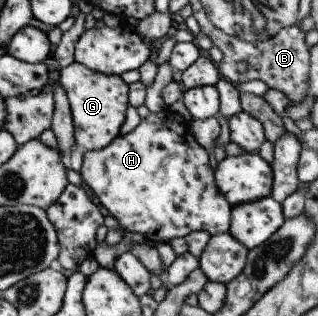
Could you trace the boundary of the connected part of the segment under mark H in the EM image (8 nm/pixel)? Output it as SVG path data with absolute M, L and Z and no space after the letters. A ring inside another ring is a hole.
M164 110L150 112L129 133L118 134L102 149L83 151L78 173L99 204L117 220L123 232L142 234L154 242L184 238L186 234L195 231L205 231L210 236L228 232L231 206L224 194L219 194L214 183L211 156L195 140L185 124L179 124Z

